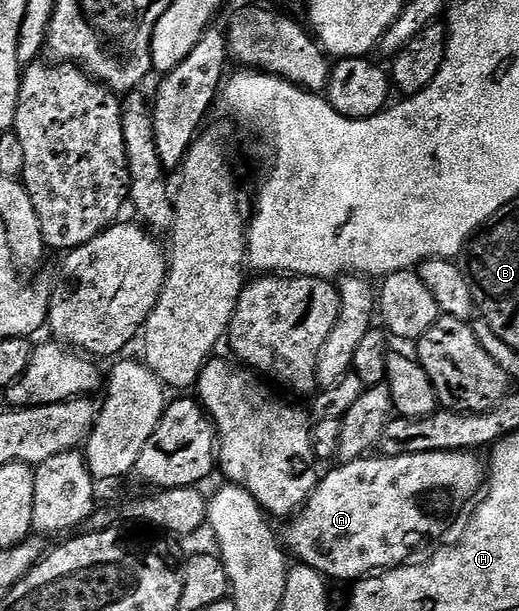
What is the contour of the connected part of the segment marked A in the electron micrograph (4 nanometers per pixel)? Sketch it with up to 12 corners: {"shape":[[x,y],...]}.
{"shape":[[472,451],[338,463],[286,523],[292,559],[356,582],[478,495]]}

